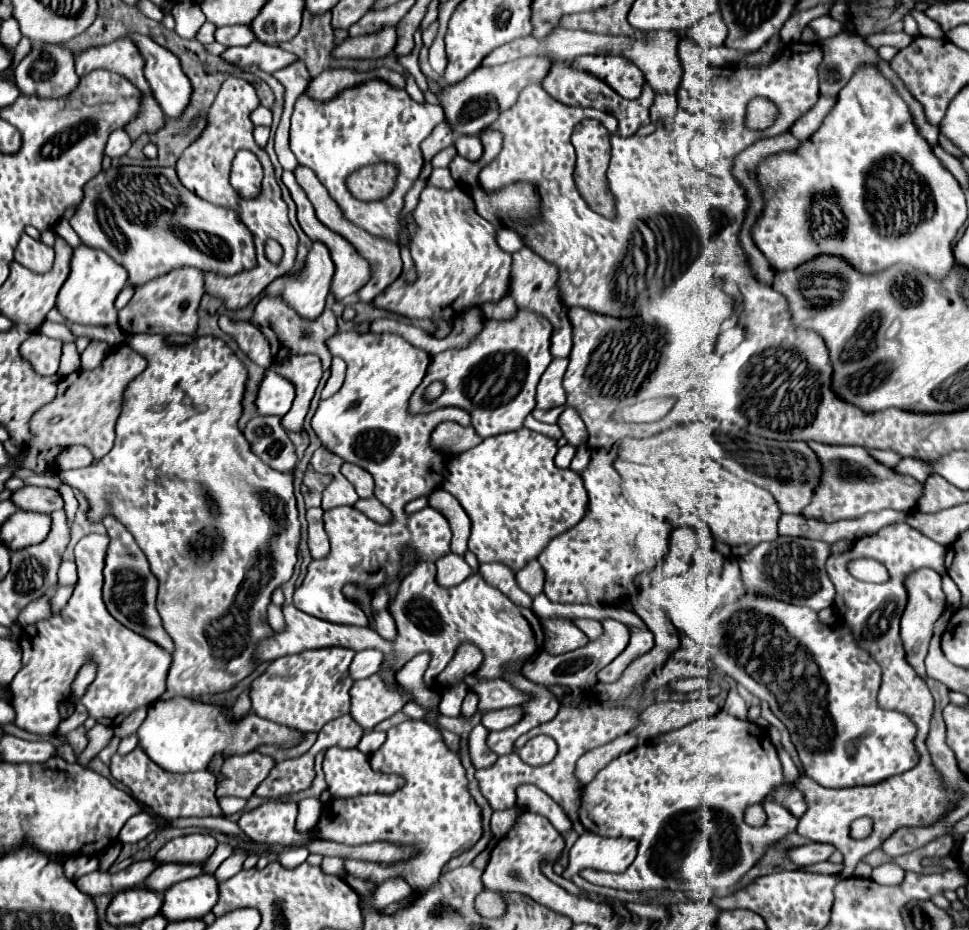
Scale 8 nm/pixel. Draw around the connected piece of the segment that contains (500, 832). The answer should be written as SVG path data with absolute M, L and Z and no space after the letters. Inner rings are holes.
M512 809L512 811L496 811L490 820L490 829L492 835L497 838L502 838L513 827L516 822L516 815L520 813L520 809Z

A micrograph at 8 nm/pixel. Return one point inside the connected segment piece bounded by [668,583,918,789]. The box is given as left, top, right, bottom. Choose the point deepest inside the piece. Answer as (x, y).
(818, 682)

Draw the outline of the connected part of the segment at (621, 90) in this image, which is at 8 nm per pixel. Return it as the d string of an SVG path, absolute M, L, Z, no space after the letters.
M582 55L580 59L574 59L574 63L570 63L570 65L576 65L582 71L596 75L602 81L606 81L618 95L629 100L640 96L646 82L644 73L636 65L632 65L632 63L628 63L626 59L620 59L620 57Z

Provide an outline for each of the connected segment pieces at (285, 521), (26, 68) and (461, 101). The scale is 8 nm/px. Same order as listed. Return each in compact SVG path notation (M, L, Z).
M136 333L130 339L130 345L134 351L138 351L148 361L148 367L134 381L130 381L124 391L124 403L122 403L120 417L116 421L116 441L114 441L112 451L108 455L104 455L102 459L94 461L92 465L88 465L86 469L60 471L58 477L62 479L62 483L80 489L86 495L88 519L92 523L102 523L102 519L106 515L112 515L134 535L136 543L142 547L142 551L150 563L152 573L160 581L158 613L162 617L162 625L164 625L166 633L174 641L172 665L170 665L168 677L166 677L166 691L160 697L160 701L168 701L174 697L198 699L202 695L226 693L258 667L258 659L254 657L254 653L256 653L260 641L276 635L276 631L268 625L266 609L270 605L272 591L292 577L292 569L296 565L298 541L300 541L300 523L298 523L296 499L294 499L294 491L292 491L292 473L280 473L280 471L268 469L250 451L250 443L240 433L238 419L242 415L242 401L244 401L244 393L246 393L248 369L222 339L212 337L212 335L194 335L190 343L174 345L174 343L168 343L166 335Z
M32 45L32 51L20 61L20 65L14 71L16 85L24 95L36 95L40 99L60 99L70 95L80 79L74 71L74 53L68 49L62 49L58 45Z
M524 57L524 59L516 59L498 67L474 69L470 75L466 75L466 79L454 85L444 85L438 93L438 99L444 109L446 123L452 127L452 131L460 135L478 135L488 123L496 121L496 117L504 109L516 103L518 93L528 83L540 83L542 77L548 73L550 65L552 61L544 57Z

